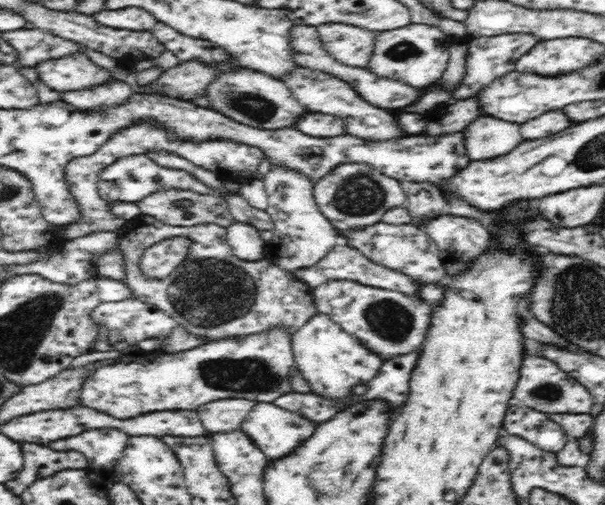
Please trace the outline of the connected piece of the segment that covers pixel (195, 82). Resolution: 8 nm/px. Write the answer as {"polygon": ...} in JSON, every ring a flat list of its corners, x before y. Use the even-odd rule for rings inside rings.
{"polygon":[[232,54,219,64,206,64,200,60,179,63,172,69,166,69,156,81,146,84,143,95,167,95,191,102,192,99,204,97,206,87,220,75,241,68,240,62]]}

